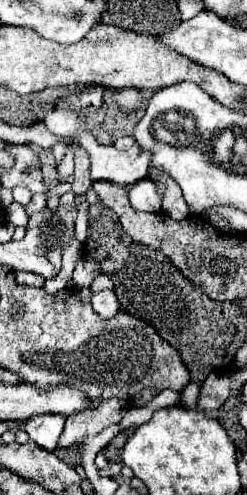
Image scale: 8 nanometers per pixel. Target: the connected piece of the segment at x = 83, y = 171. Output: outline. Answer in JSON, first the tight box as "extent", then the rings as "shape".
{"extent":[73,147,93,195],"shape":[[[83,147],[75,149],[75,181],[73,181],[73,193],[75,195],[85,195],[93,181],[89,179],[89,153]]]}

